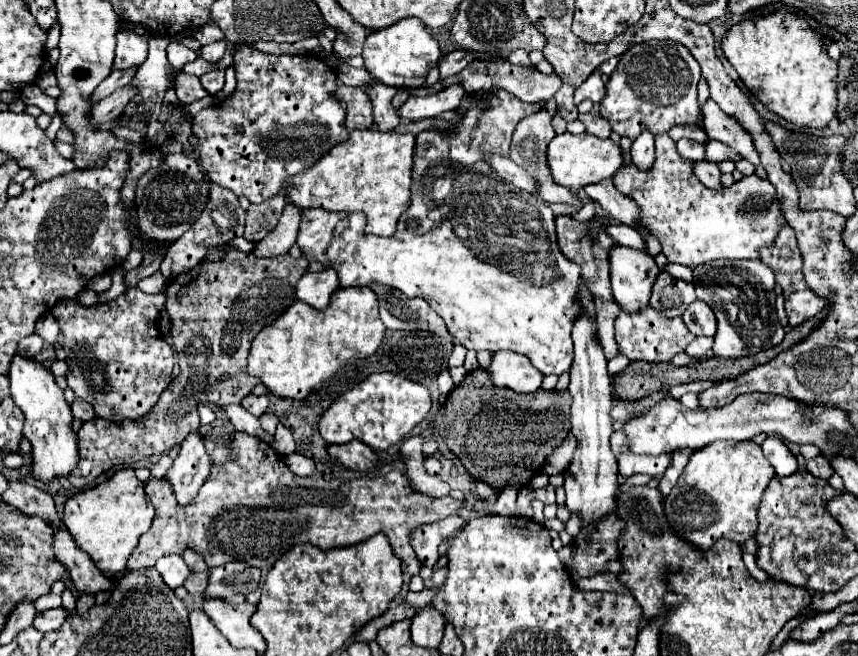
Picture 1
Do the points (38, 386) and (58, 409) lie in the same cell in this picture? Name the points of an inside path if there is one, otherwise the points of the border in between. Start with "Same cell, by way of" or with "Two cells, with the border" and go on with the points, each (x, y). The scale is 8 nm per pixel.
Same cell, by way of (47, 399)

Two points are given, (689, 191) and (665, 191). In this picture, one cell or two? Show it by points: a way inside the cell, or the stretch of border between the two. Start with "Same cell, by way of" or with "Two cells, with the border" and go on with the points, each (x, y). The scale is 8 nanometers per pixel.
Same cell, by way of (677, 196)

